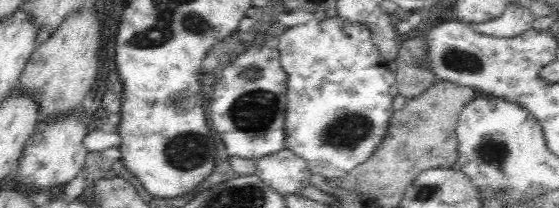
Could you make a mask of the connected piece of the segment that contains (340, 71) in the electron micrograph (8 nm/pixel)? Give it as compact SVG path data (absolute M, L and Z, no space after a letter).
M332 17L326 19L326 21L320 21L319 19L313 18L308 20L306 23L296 25L288 31L282 37L280 37L275 46L280 52L280 63L282 69L286 70L288 74L288 85L287 85L287 101L286 101L286 113L284 122L284 149L292 151L302 162L306 163L306 168L310 175L319 175L326 180L340 179L342 175L347 175L350 171L353 171L358 165L368 162L374 153L378 150L382 141L386 138L388 131L390 118L393 115L393 101L397 96L397 81L396 74L388 67L386 59L382 58L377 50L377 47L372 41L368 28L364 25L345 23L338 17Z

